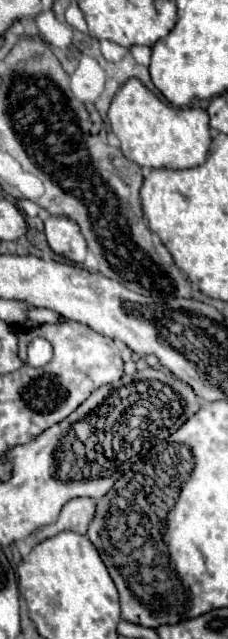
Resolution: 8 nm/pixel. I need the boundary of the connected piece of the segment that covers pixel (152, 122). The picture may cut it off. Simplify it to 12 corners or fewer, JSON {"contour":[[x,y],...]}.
{"contour":[[138,79],[108,119],[126,159],[152,169],[206,161],[208,115],[170,107]]}

